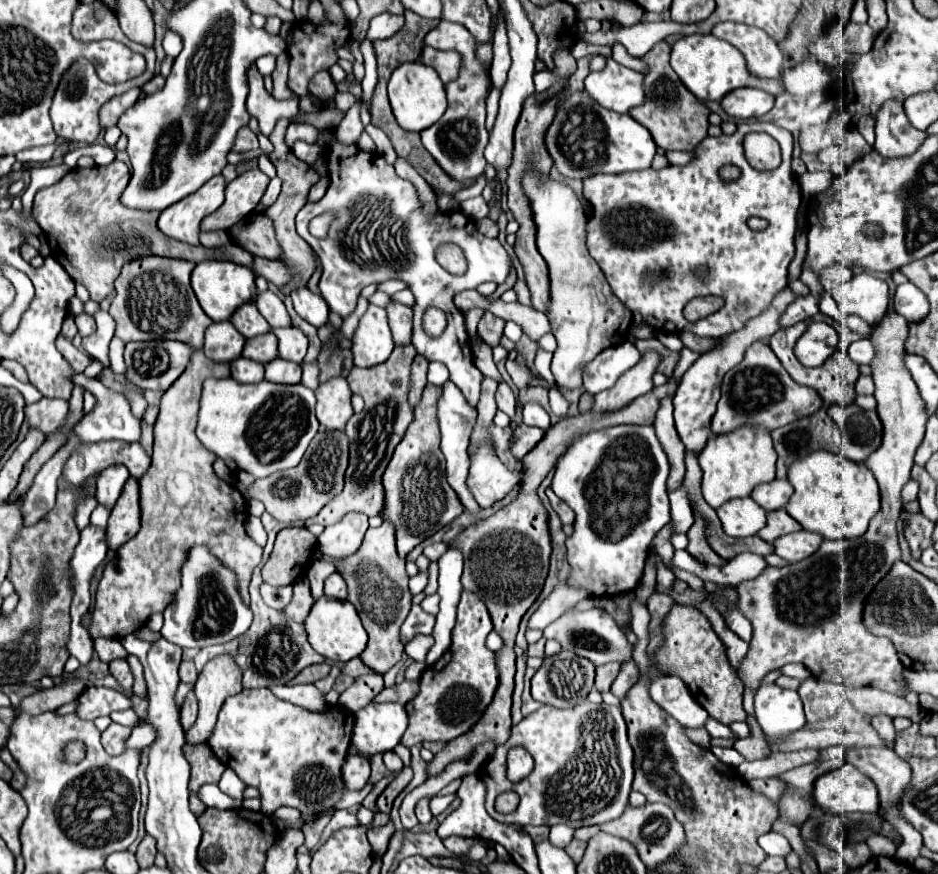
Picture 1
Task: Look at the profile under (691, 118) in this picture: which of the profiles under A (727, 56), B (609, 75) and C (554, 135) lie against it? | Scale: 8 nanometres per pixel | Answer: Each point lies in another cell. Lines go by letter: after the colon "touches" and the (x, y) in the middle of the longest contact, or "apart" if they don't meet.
A: touches (681, 80)
B: touches (645, 96)
C: touches (645, 127)

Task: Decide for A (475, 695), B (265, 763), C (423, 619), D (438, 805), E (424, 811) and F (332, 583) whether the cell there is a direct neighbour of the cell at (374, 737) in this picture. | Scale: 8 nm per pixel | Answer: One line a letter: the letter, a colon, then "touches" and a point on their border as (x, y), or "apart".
A: touches (407, 722)
B: touches (352, 727)
C: apart
D: apart
E: apart
F: apart

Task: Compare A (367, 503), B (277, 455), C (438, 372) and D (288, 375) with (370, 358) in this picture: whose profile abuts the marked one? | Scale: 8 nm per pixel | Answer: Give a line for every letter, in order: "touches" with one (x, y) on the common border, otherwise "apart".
A: touches (377, 364)
B: apart
C: apart
D: apart

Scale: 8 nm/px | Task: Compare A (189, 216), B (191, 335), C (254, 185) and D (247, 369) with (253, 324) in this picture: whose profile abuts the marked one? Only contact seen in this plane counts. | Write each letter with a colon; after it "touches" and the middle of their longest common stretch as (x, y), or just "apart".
A: apart
B: apart
C: apart
D: apart

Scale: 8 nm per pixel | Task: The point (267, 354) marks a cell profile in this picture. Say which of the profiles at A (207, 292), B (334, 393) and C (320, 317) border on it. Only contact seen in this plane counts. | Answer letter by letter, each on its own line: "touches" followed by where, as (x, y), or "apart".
A: apart
B: apart
C: apart

